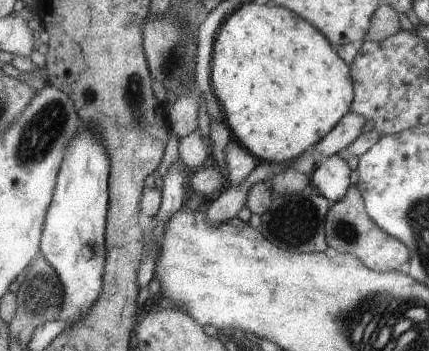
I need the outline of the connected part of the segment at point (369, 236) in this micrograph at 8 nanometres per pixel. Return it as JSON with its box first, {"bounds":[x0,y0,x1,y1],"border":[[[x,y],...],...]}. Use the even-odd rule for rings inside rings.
{"bounds":[325,184,410,272],"border":[[[355,184],[348,187],[345,197],[332,202],[326,215],[325,231],[329,246],[338,252],[355,254],[371,270],[385,272],[391,269],[405,269],[406,265],[403,263],[410,259],[410,251],[406,245],[383,231],[367,213],[365,197]]]}

